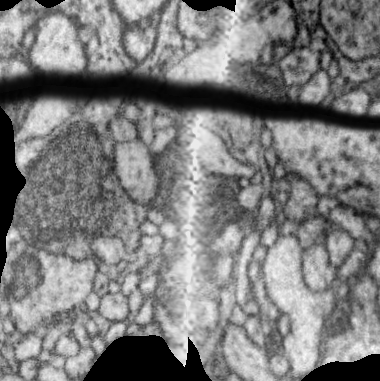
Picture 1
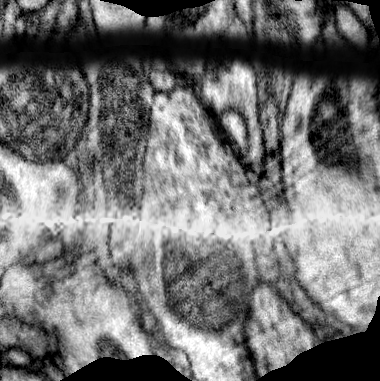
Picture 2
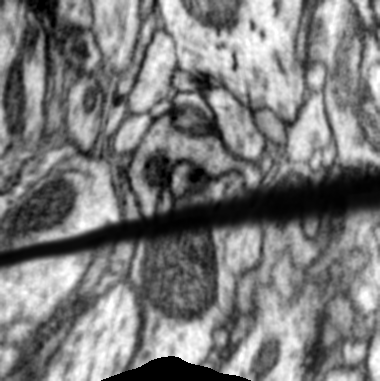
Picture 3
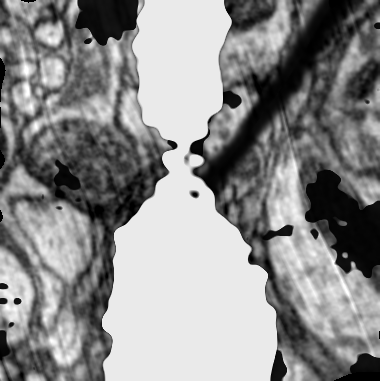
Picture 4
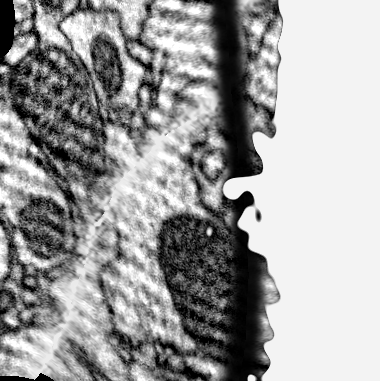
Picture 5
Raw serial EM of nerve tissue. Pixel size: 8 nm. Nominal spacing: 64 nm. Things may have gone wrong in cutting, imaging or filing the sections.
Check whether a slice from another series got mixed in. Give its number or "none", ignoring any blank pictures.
1

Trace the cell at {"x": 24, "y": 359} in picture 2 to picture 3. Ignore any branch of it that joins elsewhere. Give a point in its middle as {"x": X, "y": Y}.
{"x": 354, "y": 352}

